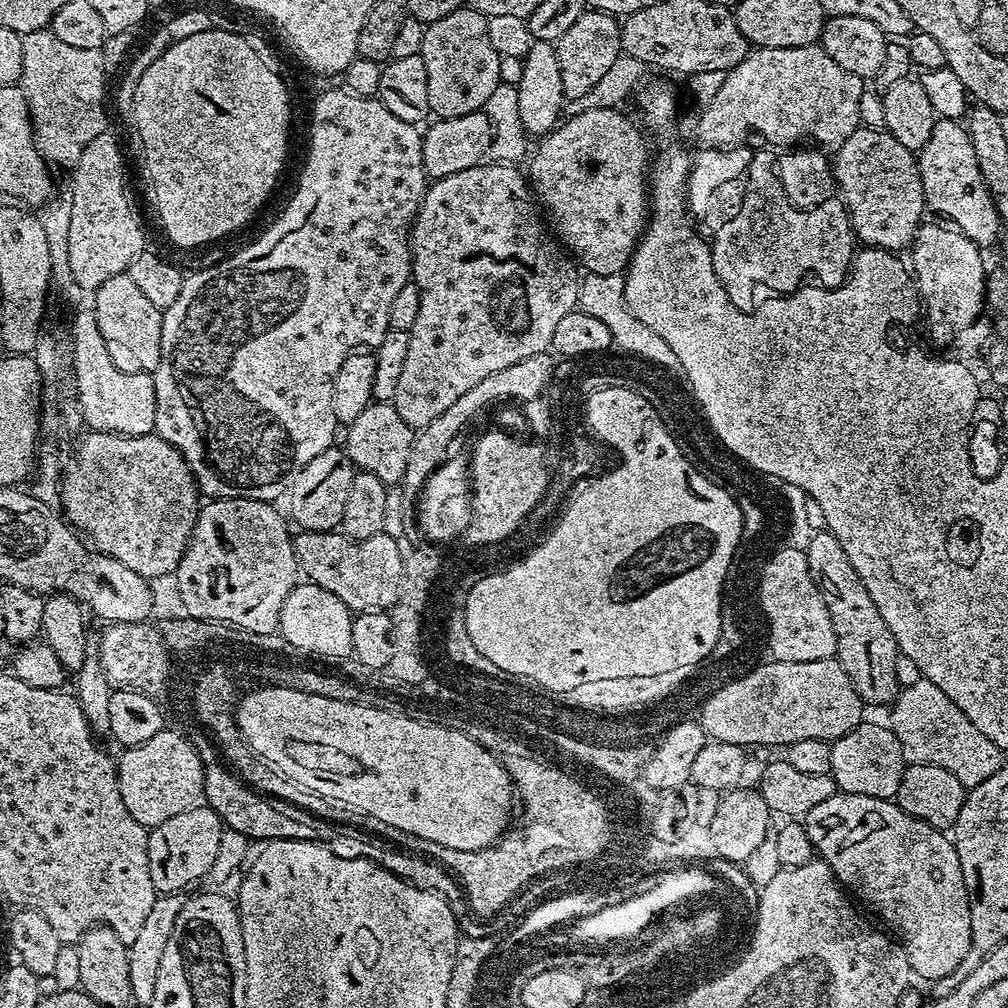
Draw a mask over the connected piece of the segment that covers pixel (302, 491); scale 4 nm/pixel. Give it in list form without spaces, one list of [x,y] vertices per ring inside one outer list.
[[[340,446],[330,447],[322,454],[318,454],[318,458],[306,462],[306,466],[298,474],[298,478],[294,478],[292,487],[286,493],[291,523],[297,529],[306,532],[331,532],[339,529],[342,513],[346,511],[346,497],[350,495],[353,475],[352,459]]]

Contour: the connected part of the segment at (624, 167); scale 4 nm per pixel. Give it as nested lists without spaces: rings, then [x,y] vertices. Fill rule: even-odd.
[[[615,107],[586,110],[557,124],[537,143],[541,144],[536,153],[535,148],[531,153],[532,161],[531,156],[527,161],[526,172],[531,187],[551,227],[558,236],[560,231],[563,247],[575,257],[579,267],[593,276],[621,275],[632,260],[632,251],[644,232],[650,211],[650,152],[648,156],[645,133],[638,124],[637,128],[634,121],[627,120]]]

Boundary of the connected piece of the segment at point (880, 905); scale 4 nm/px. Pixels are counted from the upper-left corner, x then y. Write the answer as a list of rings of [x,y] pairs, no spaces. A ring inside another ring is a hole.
[[[839,790],[830,798],[826,798],[826,802],[814,806],[814,810],[805,814],[802,823],[804,833],[808,835],[808,841],[812,843],[813,853],[827,864],[829,870],[836,875],[837,882],[847,889],[857,901],[865,900],[889,924],[887,927],[891,929],[900,947],[904,949],[912,971],[917,977],[921,976],[922,979],[926,980],[925,982],[933,982],[950,975],[952,970],[957,969],[958,962],[962,962],[962,958],[966,957],[966,952],[970,950],[971,946],[970,902],[968,901],[967,888],[963,882],[962,867],[959,866],[955,846],[941,829],[931,828],[926,822],[906,814],[892,800],[870,798],[866,794],[850,794]]]

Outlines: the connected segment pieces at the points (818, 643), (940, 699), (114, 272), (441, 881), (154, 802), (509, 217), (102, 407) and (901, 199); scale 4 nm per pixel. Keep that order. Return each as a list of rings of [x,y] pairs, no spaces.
[[[783,546],[758,572],[760,589],[764,593],[764,606],[772,624],[772,645],[768,650],[780,656],[782,662],[818,662],[831,660],[836,654],[834,622],[830,622],[830,610],[810,578],[810,566],[806,566],[806,554],[802,549]]]
[[[922,678],[914,685],[901,687],[896,701],[890,705],[890,712],[890,727],[902,746],[905,765],[942,766],[942,770],[950,770],[950,774],[969,790],[985,782],[1006,761],[1005,753],[994,746],[994,742],[990,742],[990,738],[934,686],[934,682]]]
[[[115,131],[98,134],[70,170],[70,271],[81,293],[92,294],[102,282],[128,271],[130,262],[146,251],[144,220],[128,185],[128,164]]]
[[[364,834],[352,835],[356,836],[338,837],[336,844],[334,843],[335,851],[351,860],[372,860],[375,864],[379,864],[381,868],[384,868],[388,872],[393,872],[395,876],[399,876],[400,879],[409,881],[416,888],[421,888],[427,892],[437,892],[443,900],[448,901],[459,931],[468,938],[486,938],[487,936],[501,935],[501,933],[512,928],[513,925],[527,915],[524,908],[532,911],[546,900],[554,899],[556,896],[563,896],[565,892],[569,891],[571,880],[572,883],[574,880],[573,873],[568,870],[556,872],[560,880],[551,880],[549,875],[543,875],[540,879],[543,880],[544,884],[540,883],[538,879],[535,879],[529,886],[517,892],[512,897],[512,902],[516,906],[515,918],[505,912],[499,916],[485,918],[474,914],[474,910],[468,905],[468,898],[464,894],[464,889],[460,887],[459,880],[448,869],[441,866],[441,864],[428,859],[427,856],[421,856],[399,846],[385,846],[383,843],[377,842],[375,839],[369,838]]]
[[[165,730],[154,734],[142,746],[125,748],[116,760],[116,777],[118,790],[122,794],[122,803],[130,810],[130,818],[149,830],[156,828],[166,818],[174,818],[174,814],[182,814],[182,810],[190,810],[201,803],[204,795],[204,761],[205,757],[180,732]]]
[[[481,162],[470,166],[468,170],[458,170],[458,174],[450,174],[441,180],[432,180],[424,189],[424,197],[410,229],[411,283],[416,284],[420,291],[418,318],[414,318],[414,326],[407,331],[410,347],[406,350],[406,363],[398,381],[398,390],[390,401],[398,410],[398,414],[402,414],[402,420],[413,430],[422,429],[426,422],[438,418],[438,414],[443,414],[453,402],[462,398],[462,394],[469,392],[473,386],[478,386],[478,382],[484,381],[488,375],[495,374],[497,370],[506,370],[506,366],[514,366],[514,362],[522,362],[522,358],[534,358],[534,354],[549,351],[559,320],[566,318],[566,314],[577,311],[580,302],[581,269],[577,261],[554,239],[549,225],[542,219],[541,209],[534,199],[533,189],[525,173],[521,169],[520,173],[516,168],[519,167],[508,162]]]
[[[84,306],[72,320],[72,376],[76,379],[75,403],[83,423],[88,424],[91,431],[117,432],[123,436],[150,436],[155,433],[156,399],[151,375],[129,370],[118,363],[98,330],[95,312],[88,306]]]
[[[859,126],[834,152],[834,184],[848,209],[855,239],[861,245],[884,248],[887,252],[895,253],[899,253],[900,248],[907,249],[911,245],[917,228],[925,219],[926,205],[917,157],[906,150],[906,146],[898,142],[898,138],[894,138],[886,130]]]

